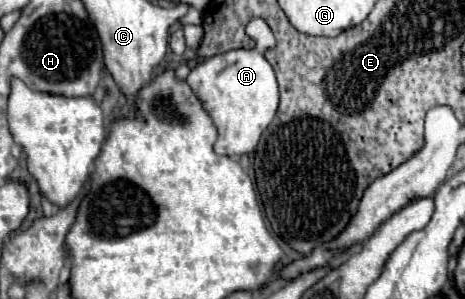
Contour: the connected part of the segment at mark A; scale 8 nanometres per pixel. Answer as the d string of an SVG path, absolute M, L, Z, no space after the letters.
M237 48L225 54L207 58L199 62L187 76L189 86L203 100L203 106L213 118L213 124L219 130L215 142L215 152L225 156L251 154L257 148L257 142L263 130L273 120L279 106L279 90L271 64L265 56L253 48Z

